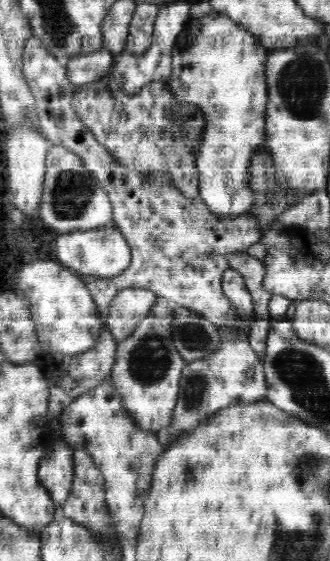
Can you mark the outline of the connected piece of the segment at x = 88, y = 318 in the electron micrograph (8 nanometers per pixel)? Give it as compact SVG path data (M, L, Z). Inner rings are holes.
M52 257L37 258L18 271L17 291L29 301L44 356L78 355L93 346L101 330L101 315L78 272Z

